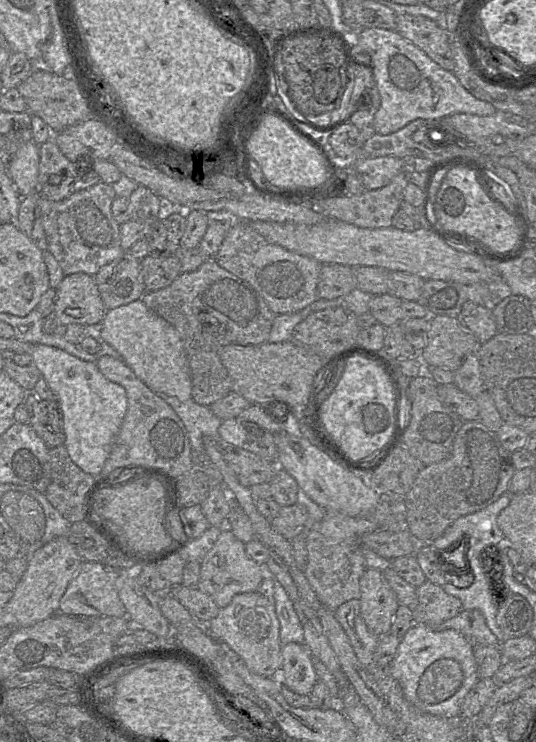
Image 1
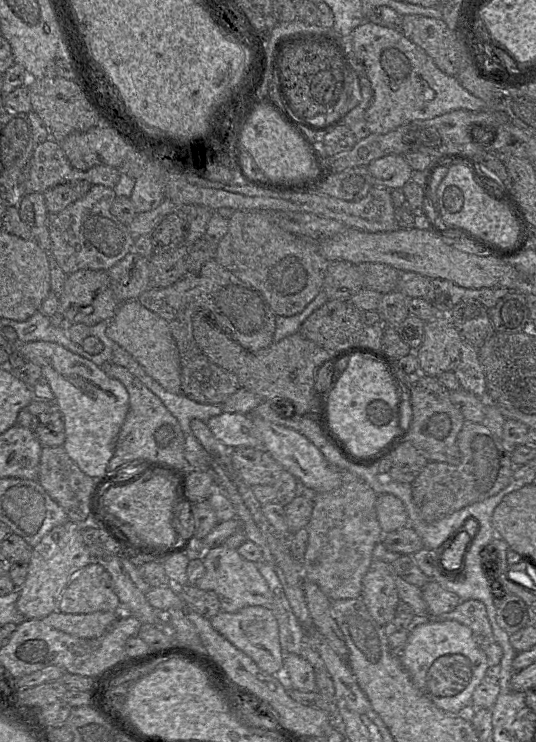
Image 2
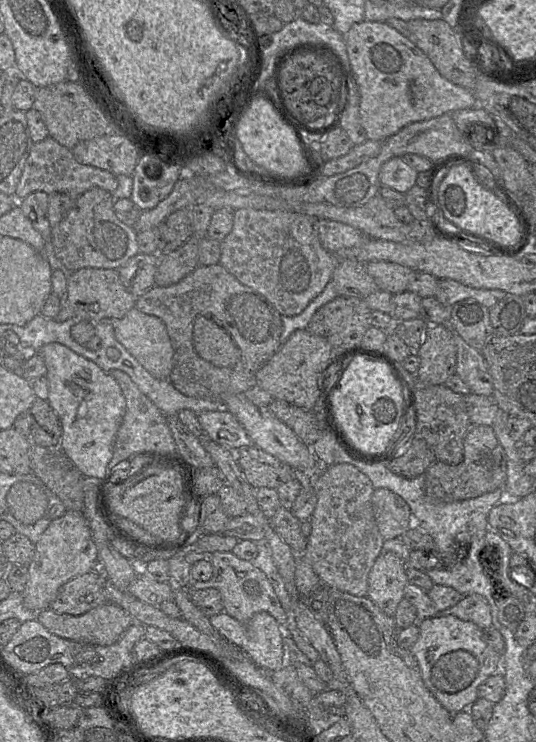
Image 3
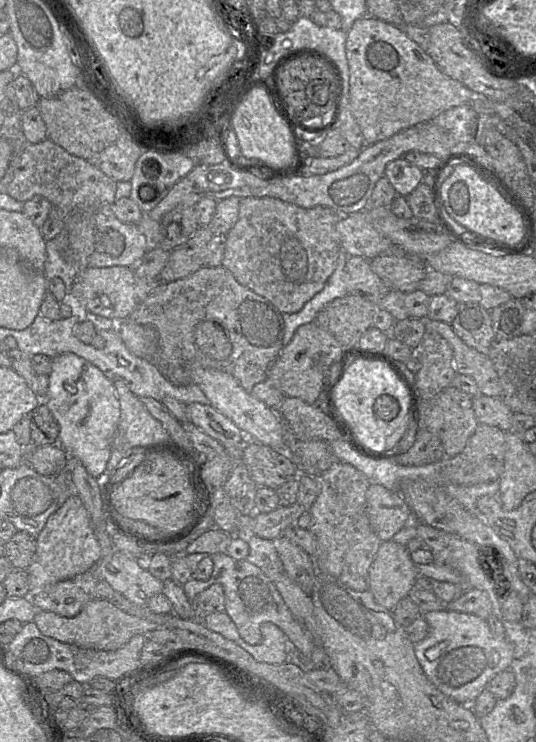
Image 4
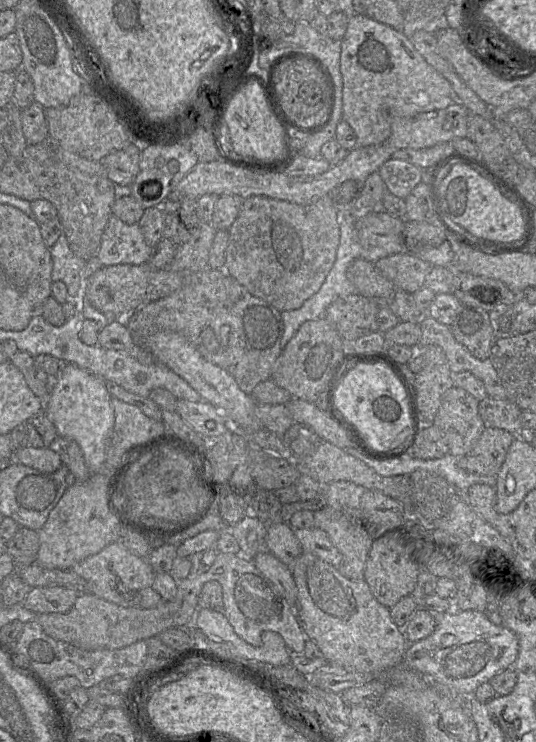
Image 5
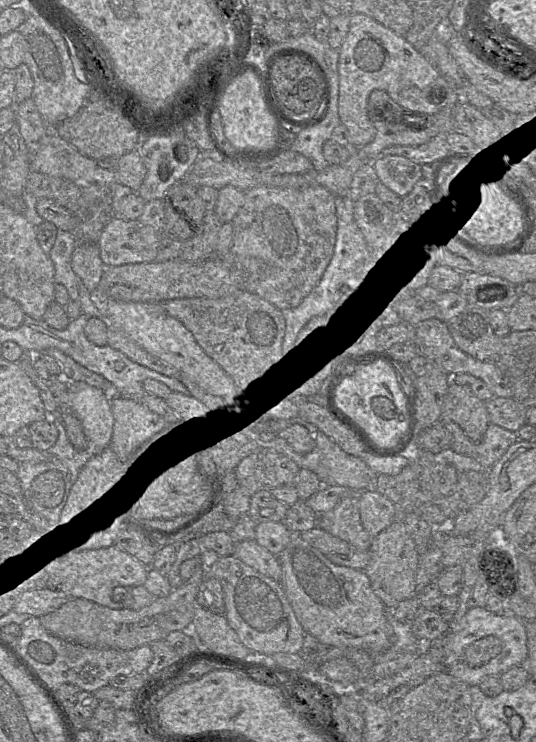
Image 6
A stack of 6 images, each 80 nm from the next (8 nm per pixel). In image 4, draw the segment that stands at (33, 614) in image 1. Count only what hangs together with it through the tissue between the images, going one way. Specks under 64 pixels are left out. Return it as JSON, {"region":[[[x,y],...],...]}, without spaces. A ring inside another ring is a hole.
{"region":[[[76,493],[48,518],[36,538],[36,552],[29,567],[30,592],[39,592],[52,583],[73,579],[88,571],[101,557],[101,548],[94,535],[87,510]]]}

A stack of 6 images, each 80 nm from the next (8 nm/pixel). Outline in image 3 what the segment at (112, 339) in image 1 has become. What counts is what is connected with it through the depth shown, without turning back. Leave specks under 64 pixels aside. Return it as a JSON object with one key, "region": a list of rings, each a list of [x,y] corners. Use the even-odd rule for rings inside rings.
{"region":[[[136,307],[113,324],[115,337],[126,350],[155,378],[168,380],[173,368],[174,350],[164,322]]]}

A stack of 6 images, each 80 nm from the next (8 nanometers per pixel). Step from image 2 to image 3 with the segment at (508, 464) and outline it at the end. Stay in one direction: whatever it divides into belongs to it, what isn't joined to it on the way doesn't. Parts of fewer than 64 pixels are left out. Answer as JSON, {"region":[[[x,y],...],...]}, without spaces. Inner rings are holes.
{"region":[[[471,425],[464,437],[463,461],[450,465],[436,461],[424,473],[426,494],[439,502],[455,502],[479,497],[503,488],[507,479],[507,456],[492,426]]]}

